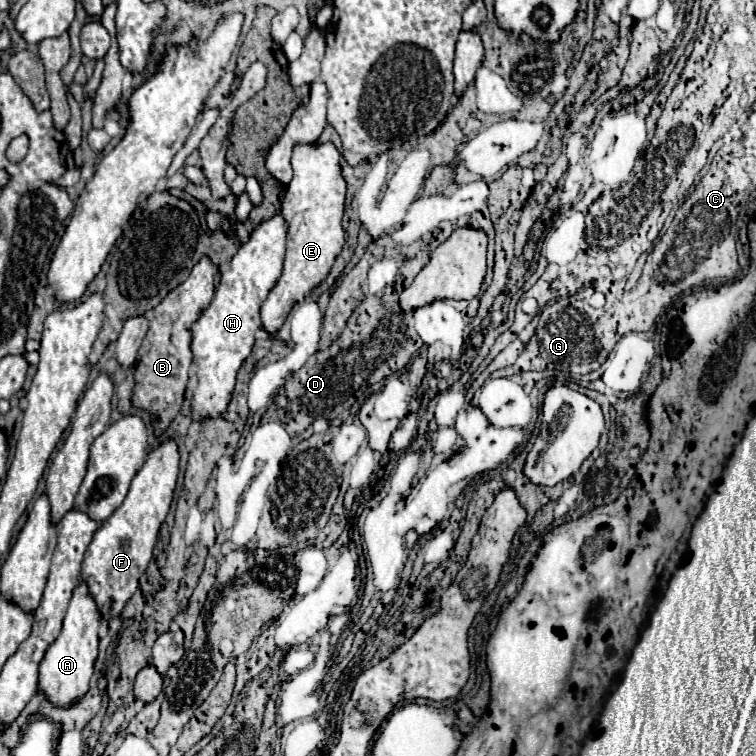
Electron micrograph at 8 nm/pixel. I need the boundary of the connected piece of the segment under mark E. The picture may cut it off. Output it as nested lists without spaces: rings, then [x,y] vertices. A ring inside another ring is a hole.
[[[314,142],[314,146],[298,144],[292,150],[294,178],[286,188],[286,196],[280,208],[288,224],[286,260],[274,290],[270,290],[268,298],[262,304],[262,324],[270,334],[280,330],[290,308],[328,276],[334,258],[344,246],[342,214],[346,198],[346,180],[342,176],[338,160],[340,152],[332,142]]]

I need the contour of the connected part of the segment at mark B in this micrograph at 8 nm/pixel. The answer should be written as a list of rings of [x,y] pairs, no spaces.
[[[200,258],[200,262],[192,268],[190,276],[176,286],[156,308],[148,310],[144,316],[150,320],[150,328],[144,336],[144,342],[138,350],[136,360],[136,388],[132,404],[138,408],[144,408],[146,412],[158,416],[154,426],[156,434],[162,434],[172,418],[178,414],[186,384],[188,384],[188,370],[192,362],[192,350],[190,350],[190,326],[200,318],[204,308],[210,304],[214,296],[214,274],[218,268],[212,264],[210,258]]]

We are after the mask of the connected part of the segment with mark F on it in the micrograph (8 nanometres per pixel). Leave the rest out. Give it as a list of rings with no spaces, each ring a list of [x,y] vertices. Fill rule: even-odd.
[[[168,438],[150,450],[146,462],[132,480],[124,504],[102,522],[86,550],[82,578],[88,582],[90,594],[106,618],[114,618],[122,612],[124,604],[138,588],[138,578],[146,572],[146,566],[152,560],[160,524],[164,522],[172,502],[172,492],[178,478],[178,462],[180,454],[174,438]]]

